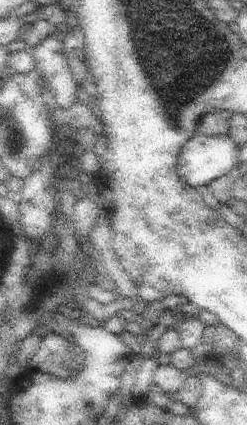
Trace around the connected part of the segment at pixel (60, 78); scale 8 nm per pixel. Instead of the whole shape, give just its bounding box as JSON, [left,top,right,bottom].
[33,29,81,108]

